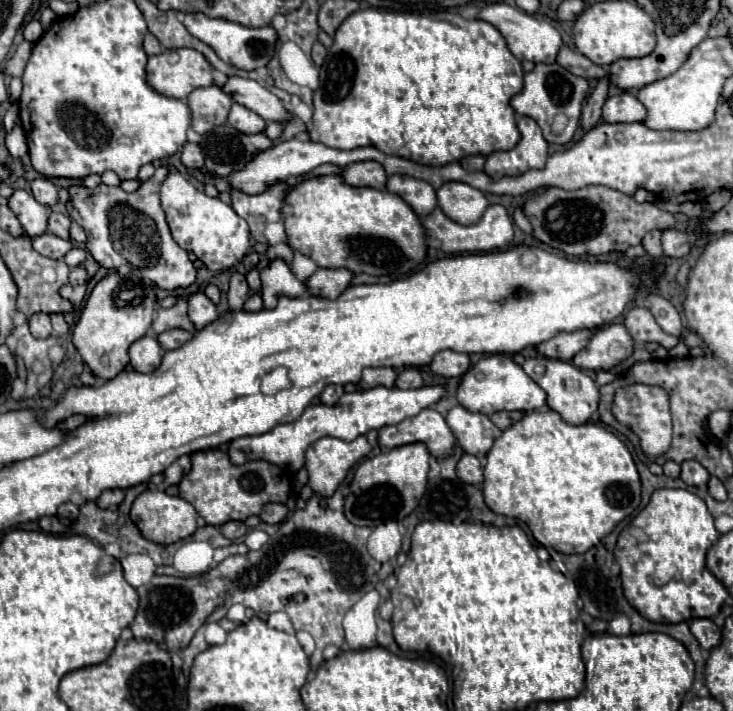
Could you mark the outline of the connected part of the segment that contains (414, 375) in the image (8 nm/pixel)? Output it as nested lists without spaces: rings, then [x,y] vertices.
[[[416,367],[400,369],[398,379],[396,379],[396,387],[400,387],[400,389],[416,389],[416,387],[422,387],[422,375],[420,375],[420,371]]]

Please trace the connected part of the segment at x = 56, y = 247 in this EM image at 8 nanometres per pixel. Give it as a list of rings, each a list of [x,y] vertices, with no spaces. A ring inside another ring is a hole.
[[[44,233],[40,237],[34,237],[32,239],[32,247],[44,255],[44,257],[50,257],[50,259],[64,259],[64,255],[72,249],[72,243],[70,241],[64,241],[56,235],[50,235],[50,233]]]

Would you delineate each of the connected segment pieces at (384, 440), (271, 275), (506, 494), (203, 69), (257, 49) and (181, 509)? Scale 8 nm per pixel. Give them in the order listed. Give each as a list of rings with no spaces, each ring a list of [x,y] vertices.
[[[422,409],[418,415],[404,419],[402,423],[382,427],[378,431],[380,447],[400,447],[408,443],[426,443],[434,457],[446,457],[452,453],[454,435],[444,417],[434,409]]]
[[[274,259],[268,267],[264,267],[260,271],[260,279],[262,279],[262,299],[266,309],[276,307],[276,301],[282,295],[300,297],[306,293],[306,281],[296,279],[286,261],[282,259]]]
[[[544,409],[544,411],[532,411],[526,413],[520,421],[512,423],[508,429],[502,431],[502,435],[494,441],[494,447],[488,451],[486,455],[486,467],[484,467],[484,483],[482,483],[482,493],[484,493],[484,501],[488,505],[488,509],[492,509],[494,513],[500,515],[508,515],[508,517],[516,517],[520,521],[524,521],[534,539],[538,543],[542,543],[544,547],[552,547],[560,553],[584,553],[588,549],[592,549],[594,545],[600,543],[602,537],[606,537],[622,519],[630,517],[638,505],[640,505],[640,477],[636,471],[636,465],[632,461],[630,451],[626,449],[626,445],[612,433],[612,431],[599,423],[585,423],[584,425],[570,425],[566,421],[562,421],[562,417],[552,411],[552,409]]]
[[[170,49],[148,59],[148,83],[162,95],[186,99],[194,89],[214,83],[212,65],[196,49]]]
[[[188,13],[184,17],[184,25],[188,27],[188,31],[196,39],[210,45],[224,63],[232,63],[232,65],[236,65],[238,69],[244,69],[244,71],[254,71],[254,69],[266,67],[276,53],[278,33],[270,25],[260,27],[260,29],[250,29],[250,27],[244,27],[240,23],[232,23],[232,21],[226,21],[226,19],[210,19],[204,13],[194,13],[194,15]]]
[[[148,489],[136,497],[132,511],[130,511],[130,519],[136,523],[136,527],[146,539],[160,543],[160,545],[170,545],[180,539],[188,539],[198,529],[196,509],[182,497],[170,497],[158,489]]]

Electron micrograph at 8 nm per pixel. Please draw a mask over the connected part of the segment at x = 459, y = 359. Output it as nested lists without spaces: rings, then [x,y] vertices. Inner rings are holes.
[[[440,351],[432,363],[430,363],[430,369],[436,373],[436,375],[442,375],[442,377],[458,377],[458,375],[464,375],[472,365],[472,359],[470,355],[464,355],[464,353],[456,353],[456,351]]]

